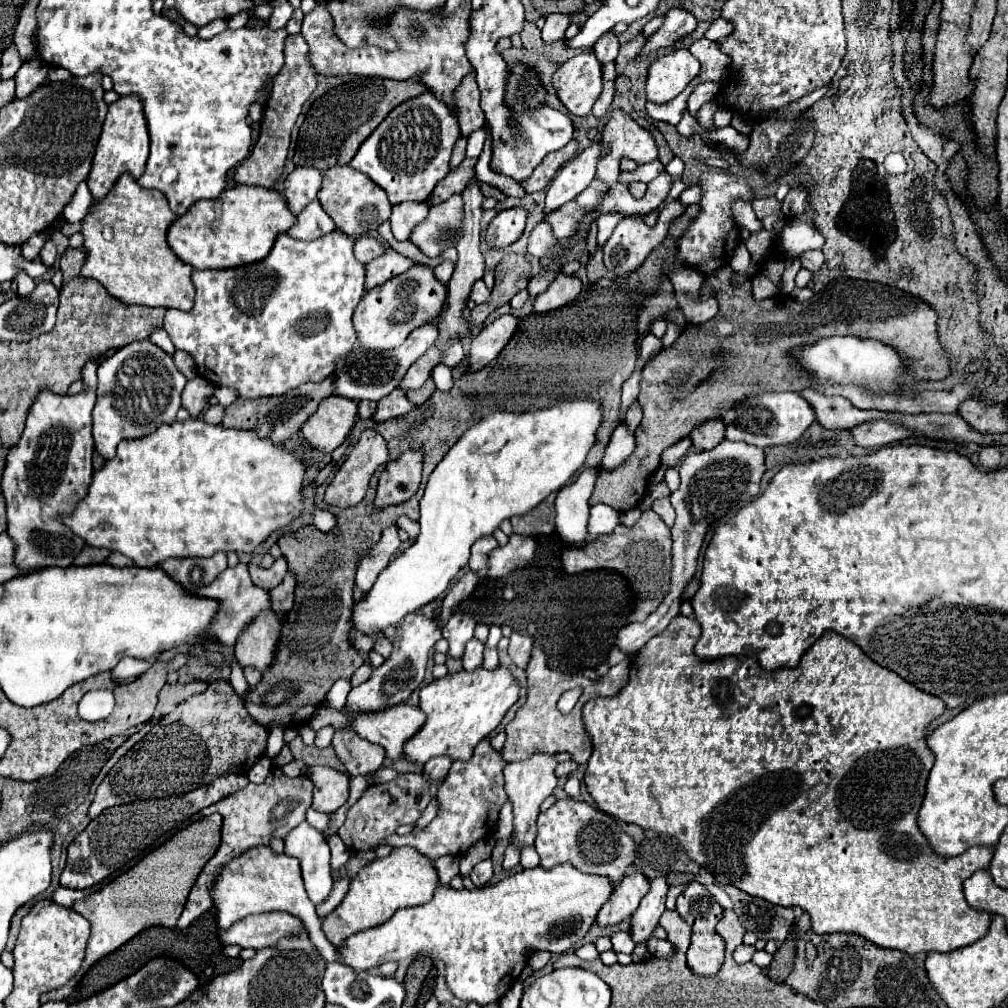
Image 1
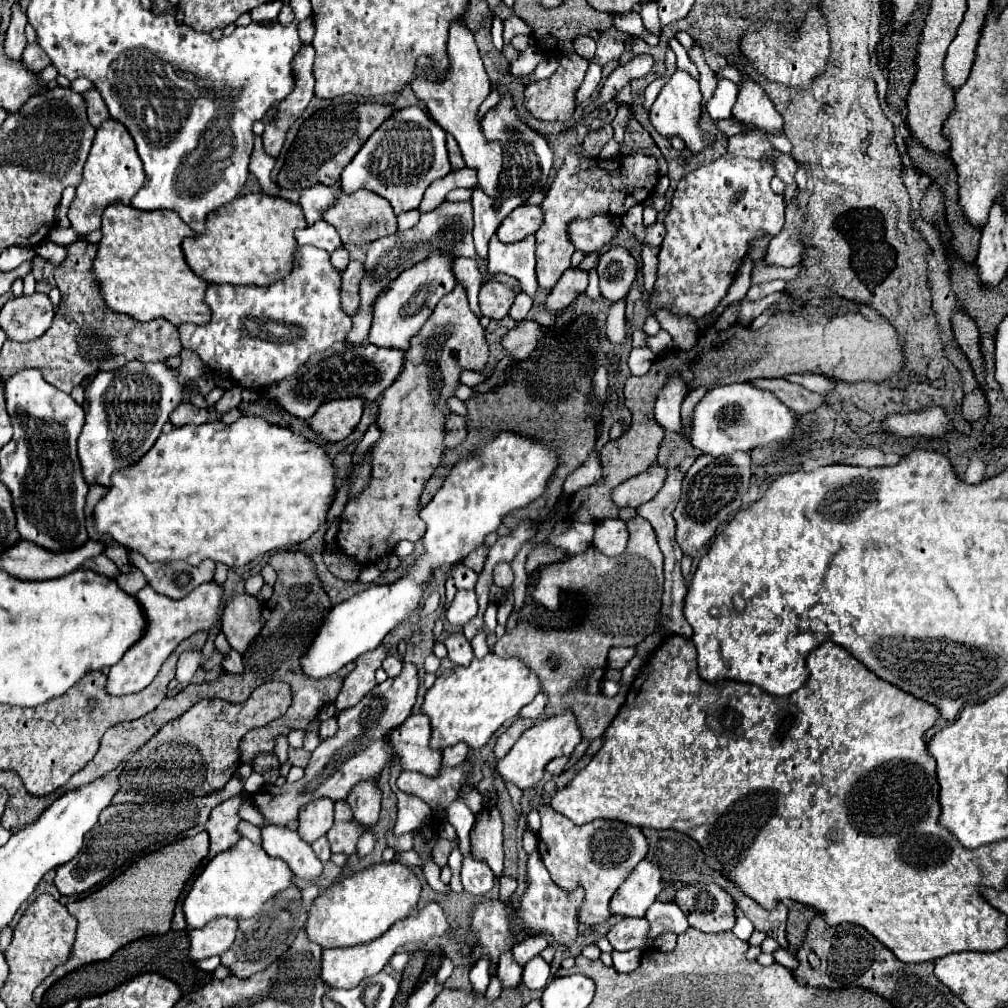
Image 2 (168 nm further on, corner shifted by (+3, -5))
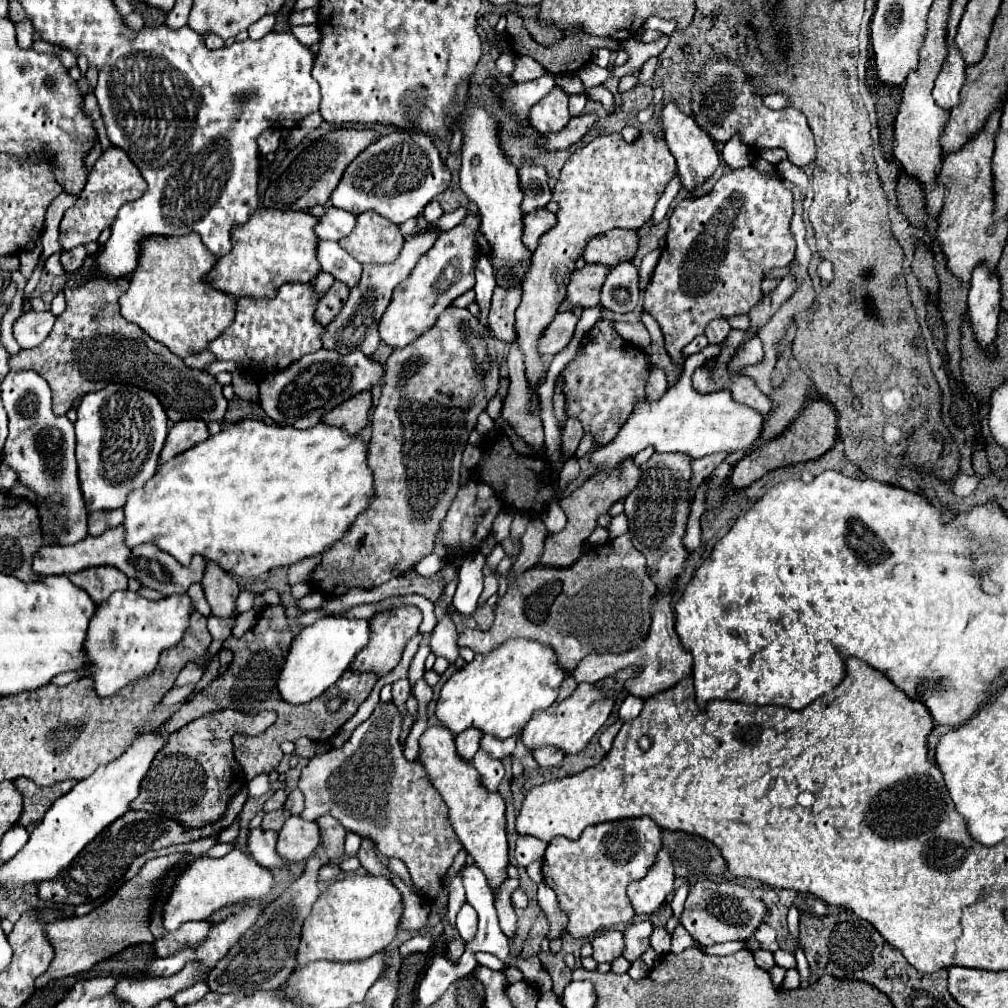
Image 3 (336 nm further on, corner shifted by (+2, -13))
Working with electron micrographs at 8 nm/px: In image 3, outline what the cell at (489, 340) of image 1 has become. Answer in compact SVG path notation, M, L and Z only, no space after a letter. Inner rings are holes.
M562 312L556 314L550 326L540 334L536 342L536 350L540 356L554 356L560 350L566 348L566 344L572 340L574 328L576 328L578 318L572 312Z

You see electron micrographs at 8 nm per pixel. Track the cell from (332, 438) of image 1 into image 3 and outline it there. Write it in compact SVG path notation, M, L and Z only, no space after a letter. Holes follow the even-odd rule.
M362 392L356 394L354 398L342 402L342 406L330 410L322 422L336 426L340 430L344 430L346 434L358 434L360 430L364 430L364 426L368 424L368 410L372 406L372 396L370 392Z

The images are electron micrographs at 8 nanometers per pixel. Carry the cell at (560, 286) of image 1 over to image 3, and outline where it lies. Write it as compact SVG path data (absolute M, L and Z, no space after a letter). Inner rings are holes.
M586 264L582 270L574 270L566 288L566 298L572 306L590 308L600 302L600 288L608 274L608 266Z

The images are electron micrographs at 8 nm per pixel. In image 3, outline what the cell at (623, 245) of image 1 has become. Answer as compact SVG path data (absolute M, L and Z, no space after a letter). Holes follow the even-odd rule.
M618 262L610 268L600 290L600 304L622 314L638 306L638 270L632 262Z

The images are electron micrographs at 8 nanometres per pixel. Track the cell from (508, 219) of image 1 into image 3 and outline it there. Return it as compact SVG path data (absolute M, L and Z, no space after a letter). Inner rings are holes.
M538 208L538 210L530 212L530 214L526 214L526 216L524 216L522 244L524 244L530 252L534 252L534 246L536 246L538 238L540 238L546 230L550 230L550 228L554 226L554 222L556 222L556 214L548 212L546 208Z

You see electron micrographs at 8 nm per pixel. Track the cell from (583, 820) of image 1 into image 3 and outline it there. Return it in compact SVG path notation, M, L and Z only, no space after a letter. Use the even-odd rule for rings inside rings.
M650 818L588 826L578 840L554 838L546 848L542 874L544 882L556 892L560 910L568 916L566 932L572 938L586 938L614 924L628 924L634 912L626 898L626 886L646 876L660 846L660 828Z

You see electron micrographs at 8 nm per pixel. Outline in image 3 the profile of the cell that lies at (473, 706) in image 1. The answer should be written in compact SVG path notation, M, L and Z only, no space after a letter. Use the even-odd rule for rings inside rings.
M520 638L510 640L498 646L496 650L492 650L490 654L476 654L470 664L466 664L462 670L450 676L448 682L442 686L434 714L446 728L450 728L454 736L462 734L468 728L478 728L482 734L490 734L498 740L506 740L508 736L520 732L526 726L526 722L534 716L534 712L552 706L564 678L566 672L558 666L556 654L550 648L530 640L520 640Z

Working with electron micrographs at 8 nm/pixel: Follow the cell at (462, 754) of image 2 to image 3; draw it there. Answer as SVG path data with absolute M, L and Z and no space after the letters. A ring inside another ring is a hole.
M466 730L466 734L458 736L456 738L456 752L458 752L458 756L462 760L466 760L466 762L472 762L474 754L480 748L480 738L482 738L482 734L478 734L478 730Z

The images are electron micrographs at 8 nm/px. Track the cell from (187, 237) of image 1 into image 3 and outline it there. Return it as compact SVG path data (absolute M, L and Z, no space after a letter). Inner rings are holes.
M260 208L254 210L246 224L238 224L232 228L232 250L226 256L220 256L214 268L204 276L212 288L230 294L234 298L240 296L270 296L274 290L286 282L310 282L320 272L316 260L316 234L314 218L308 212L300 210L276 210L276 208Z

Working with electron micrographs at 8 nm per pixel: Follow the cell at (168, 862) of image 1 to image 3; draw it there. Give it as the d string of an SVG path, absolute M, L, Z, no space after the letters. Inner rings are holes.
M182 852L182 854L170 854L164 858L148 860L132 880L128 880L112 898L104 900L92 912L88 912L84 916L64 918L64 920L58 920L58 922L46 926L46 934L54 942L56 956L54 956L54 962L50 964L48 972L36 980L36 988L42 988L50 980L56 980L56 978L66 978L66 976L74 976L74 974L92 970L96 964L112 958L126 946L134 946L134 944L142 944L142 942L152 944L154 936L150 932L150 910L158 896L158 888L160 888L164 876L184 858L186 858L186 854Z

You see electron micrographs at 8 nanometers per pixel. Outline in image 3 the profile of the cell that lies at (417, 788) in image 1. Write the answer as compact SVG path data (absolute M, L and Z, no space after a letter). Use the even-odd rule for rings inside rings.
M330 814L318 818L316 822L322 826L322 846L324 846L324 852L326 852L328 860L334 862L334 864L340 862L344 858L344 838L346 838L348 832Z

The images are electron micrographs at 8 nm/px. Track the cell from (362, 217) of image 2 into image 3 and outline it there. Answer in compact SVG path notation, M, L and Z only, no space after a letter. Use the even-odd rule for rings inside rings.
M374 210L358 214L354 230L340 240L342 248L360 264L392 262L400 254L402 242L400 228Z

